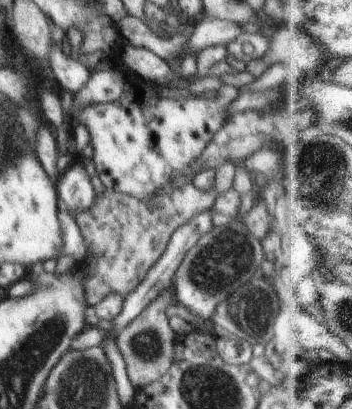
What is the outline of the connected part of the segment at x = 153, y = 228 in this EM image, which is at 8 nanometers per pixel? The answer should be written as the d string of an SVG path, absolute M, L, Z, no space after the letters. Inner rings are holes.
M192 182L147 200L105 189L85 212L72 214L88 247L94 243L94 255L87 255L84 265L89 275L85 280L85 296L92 309L108 293L128 295L161 258L170 236L194 214L212 209L218 192L200 191Z

